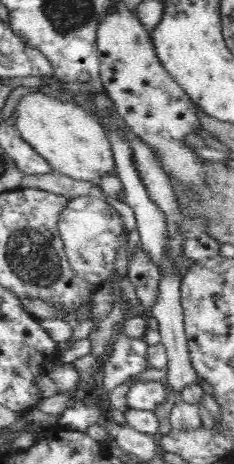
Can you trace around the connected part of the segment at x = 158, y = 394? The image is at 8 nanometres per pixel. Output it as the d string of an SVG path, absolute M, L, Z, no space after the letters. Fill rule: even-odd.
M140 381L133 384L127 393L127 400L131 409L150 410L159 408L168 401L171 388L162 381Z

